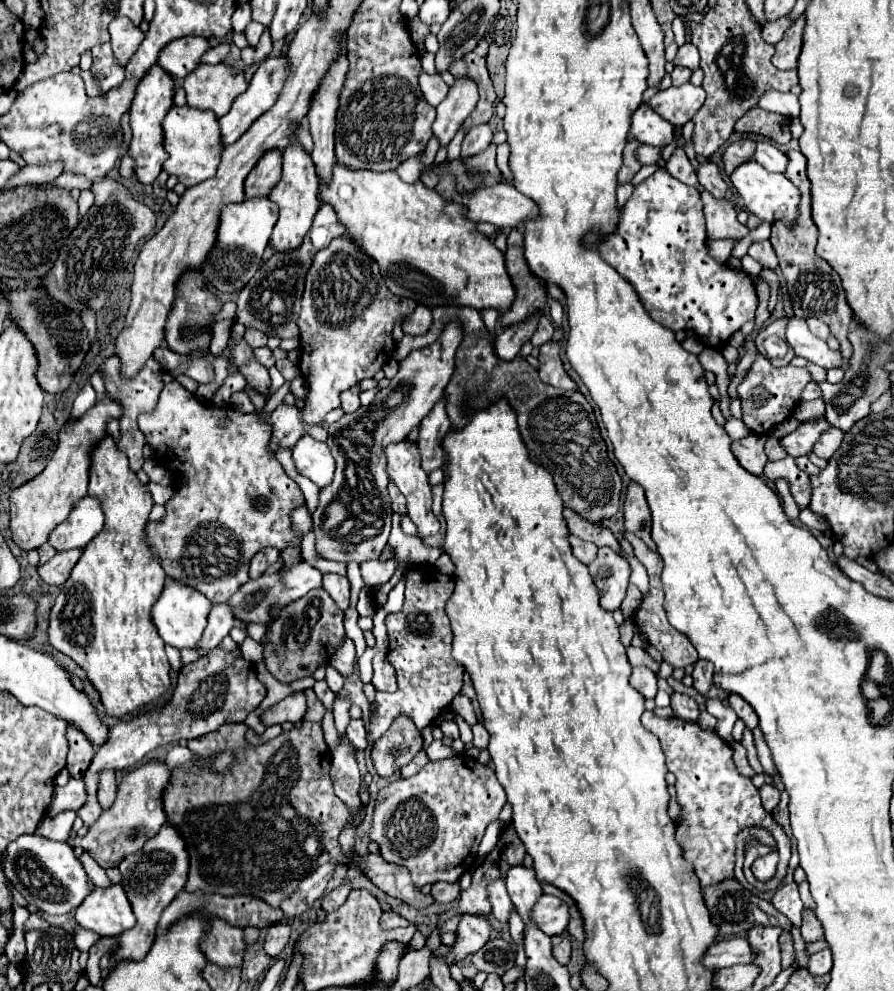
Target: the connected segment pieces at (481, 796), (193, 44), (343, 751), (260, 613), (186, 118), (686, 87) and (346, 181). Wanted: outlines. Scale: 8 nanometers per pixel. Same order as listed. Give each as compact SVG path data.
M456 755L442 761L428 761L422 771L408 779L398 779L378 791L374 807L374 823L370 839L380 845L380 855L390 861L408 867L416 887L432 885L436 881L456 883L478 856L478 845L484 829L498 817L506 803L506 793L498 785L490 765L482 765L470 755Z
M182 37L182 39L170 41L162 49L158 57L158 65L162 65L176 79L184 79L192 69L200 65L202 55L210 49L212 45L204 37Z
M340 743L332 751L330 777L332 777L332 783L334 783L336 795L348 805L348 809L362 811L364 805L360 801L360 773L358 773L358 765L356 765L350 749L344 743Z
M302 561L302 563L294 565L294 567L288 567L282 581L274 573L262 575L260 579L250 579L246 585L242 585L240 593L236 593L228 603L232 605L236 619L242 619L246 623L252 623L252 621L264 623L264 621L268 621L268 609L272 607L272 603L288 605L288 603L304 597L310 589L316 589L316 587L322 587L322 573L316 567Z
M172 107L164 119L164 147L170 155L164 161L164 171L176 175L178 181L186 187L214 177L224 147L216 113L200 111L194 107Z
M684 83L680 87L668 87L664 91L658 91L648 101L648 105L656 109L656 113L662 115L666 121L670 121L674 127L682 127L704 105L704 99L706 93L702 87Z
M336 163L332 181L320 189L320 199L328 201L336 209L340 223L348 227L348 237L356 239L364 253L368 253L380 265L382 277L392 293L410 297L430 309L440 305L456 305L474 307L478 311L496 309L500 313L508 311L516 299L516 289L504 265L504 253L490 237L478 231L474 221L466 217L468 209L464 209L464 205L458 201L446 201L436 193L436 189L426 187L420 179L416 183L404 183L394 171L352 171Z

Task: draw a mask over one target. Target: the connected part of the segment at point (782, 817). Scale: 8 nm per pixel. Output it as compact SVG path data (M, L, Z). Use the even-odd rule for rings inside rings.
M782 791L782 797L780 797L780 803L778 807L772 811L772 817L776 821L780 821L782 827L790 827L790 821L788 821L788 793Z

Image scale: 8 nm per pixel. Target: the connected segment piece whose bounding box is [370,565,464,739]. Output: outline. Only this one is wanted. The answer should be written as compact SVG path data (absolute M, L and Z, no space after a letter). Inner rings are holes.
M432 565L412 567L404 571L406 579L406 601L400 613L386 615L388 629L388 661L396 669L398 691L381 695L376 693L375 703L378 711L370 717L370 737L378 739L392 725L392 721L400 715L406 715L414 721L416 729L428 727L446 707L450 707L452 699L462 689L464 667L460 667L450 657L452 631L450 621L444 611L448 597L454 591L454 579L450 575L440 573Z

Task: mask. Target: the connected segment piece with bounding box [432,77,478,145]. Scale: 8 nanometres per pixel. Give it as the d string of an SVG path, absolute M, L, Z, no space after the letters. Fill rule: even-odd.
M458 77L450 87L446 99L436 107L438 115L432 125L432 131L442 145L448 145L452 141L458 127L476 107L476 101L478 101L476 83L470 77Z

